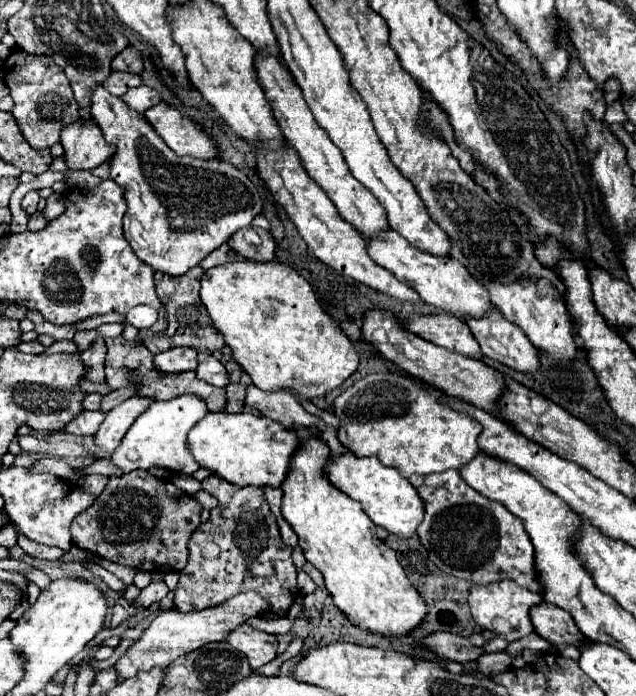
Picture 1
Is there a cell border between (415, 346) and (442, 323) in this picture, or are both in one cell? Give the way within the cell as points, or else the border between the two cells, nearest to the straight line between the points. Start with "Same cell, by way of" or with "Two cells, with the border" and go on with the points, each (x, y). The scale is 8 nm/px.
Two cells, with the border (405, 320), (406, 327), (411, 332), (432, 342), (434, 345), (442, 346), (457, 354), (470, 356), (475, 358), (475, 360), (482, 359)

